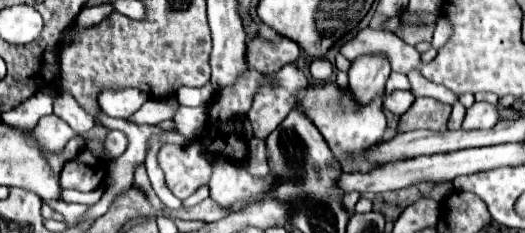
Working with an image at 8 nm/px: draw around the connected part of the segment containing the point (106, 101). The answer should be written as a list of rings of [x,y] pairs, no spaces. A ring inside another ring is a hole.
[[[122,88],[118,92],[102,92],[98,98],[100,110],[112,118],[130,118],[144,102],[148,96],[144,92],[138,92],[136,88]]]

